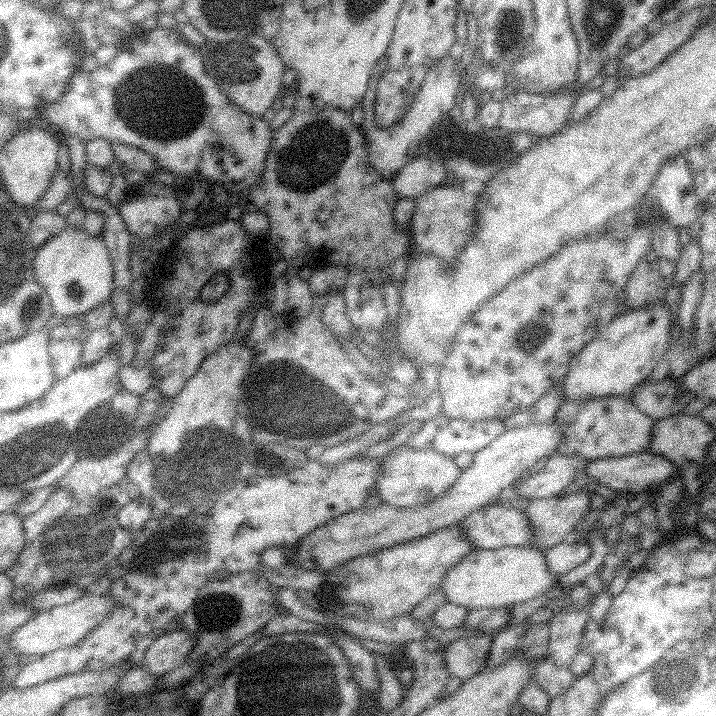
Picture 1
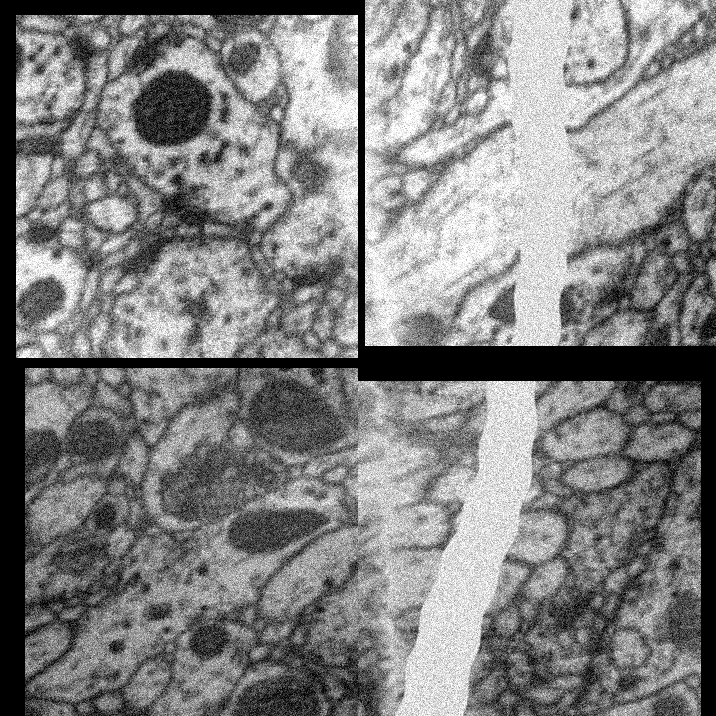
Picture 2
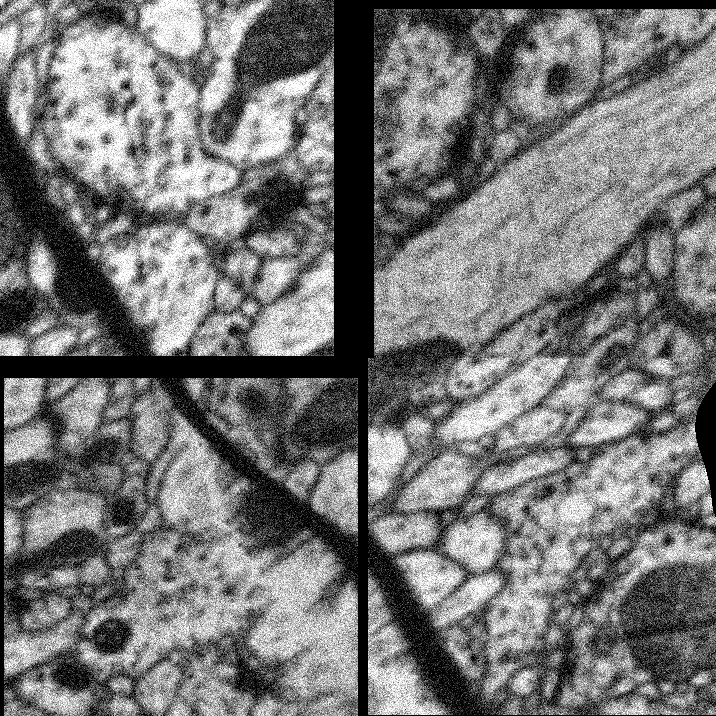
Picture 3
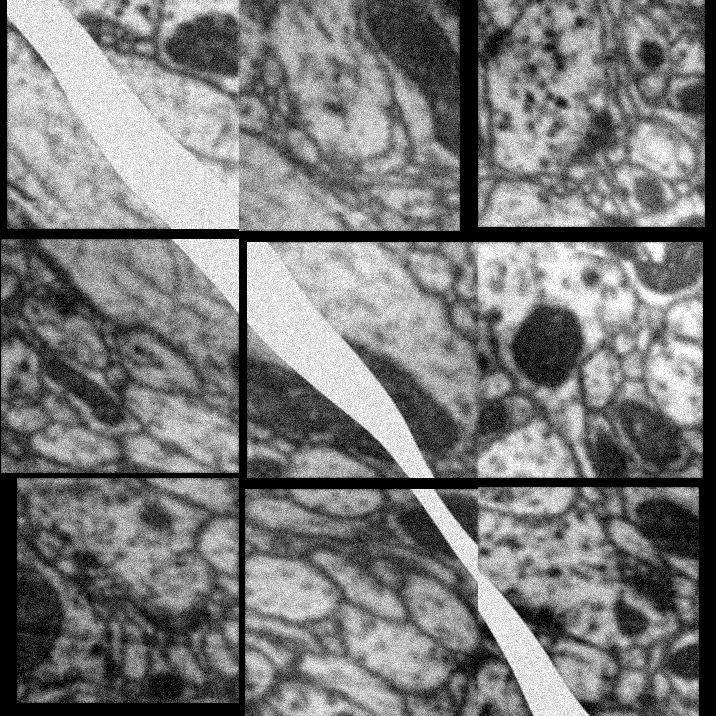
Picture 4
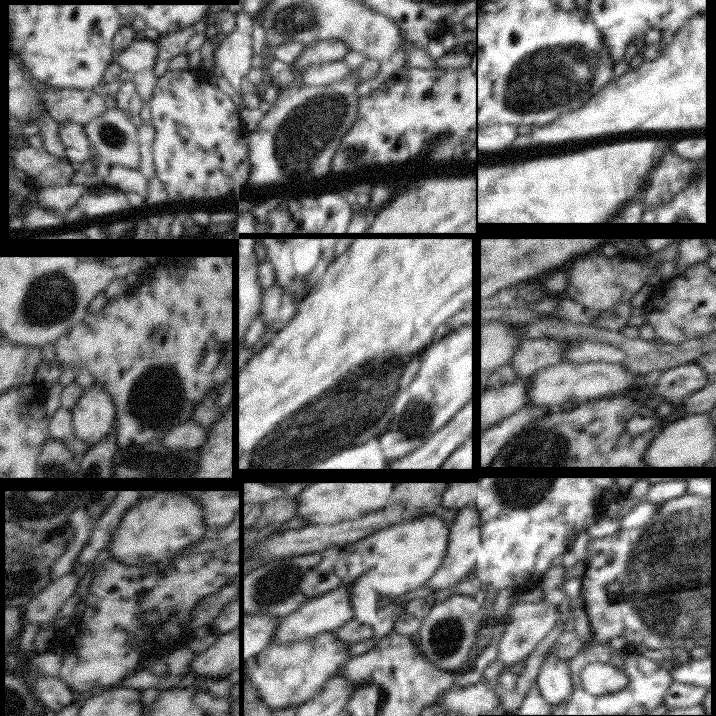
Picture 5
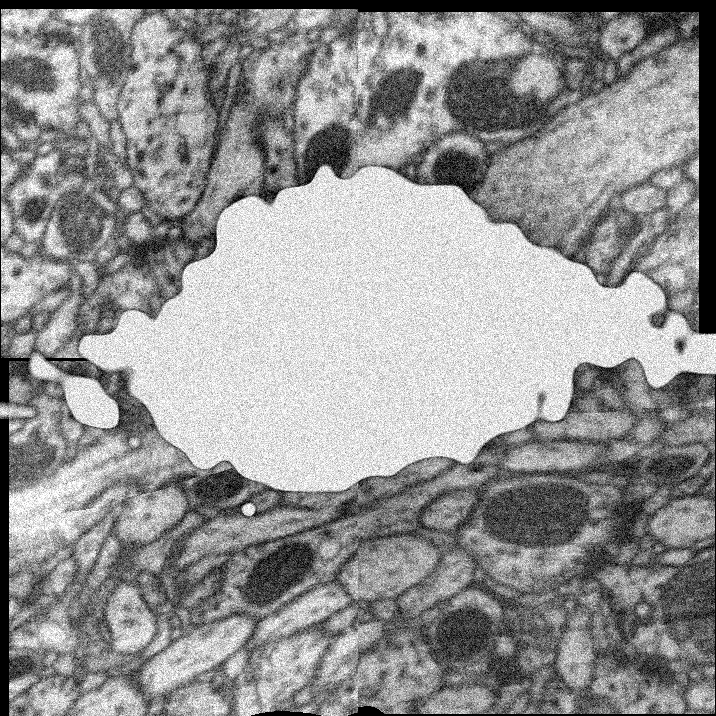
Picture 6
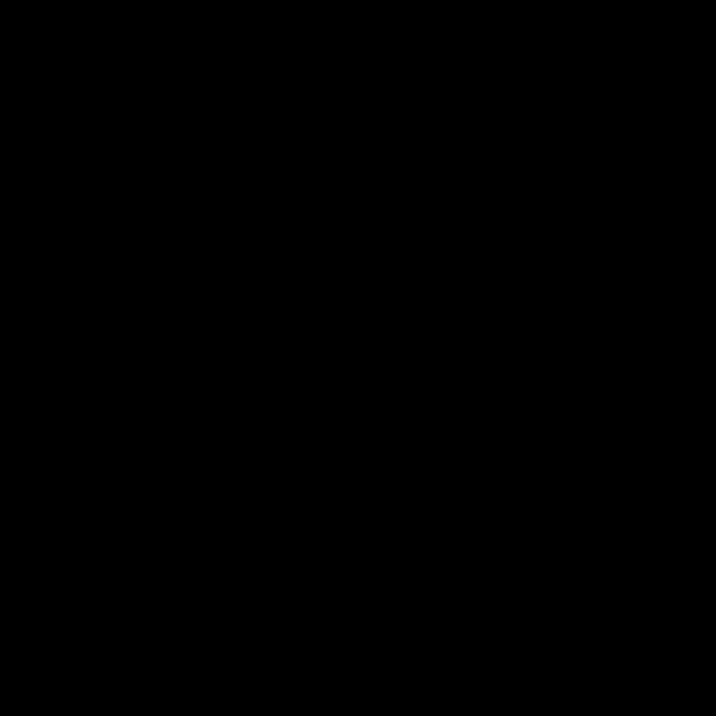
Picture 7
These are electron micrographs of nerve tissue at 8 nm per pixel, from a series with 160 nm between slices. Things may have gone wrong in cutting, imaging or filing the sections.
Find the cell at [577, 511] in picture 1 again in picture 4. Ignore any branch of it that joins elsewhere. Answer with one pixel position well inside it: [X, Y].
[221, 539]

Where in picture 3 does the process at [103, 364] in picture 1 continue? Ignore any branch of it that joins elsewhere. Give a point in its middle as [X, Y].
[10, 469]

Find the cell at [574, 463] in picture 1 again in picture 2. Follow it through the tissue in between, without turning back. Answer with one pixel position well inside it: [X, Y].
[462, 485]

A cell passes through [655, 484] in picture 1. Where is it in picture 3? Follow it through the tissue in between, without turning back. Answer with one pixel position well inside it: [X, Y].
[505, 476]

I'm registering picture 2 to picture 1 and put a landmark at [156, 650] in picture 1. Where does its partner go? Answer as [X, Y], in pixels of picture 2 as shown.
[151, 675]

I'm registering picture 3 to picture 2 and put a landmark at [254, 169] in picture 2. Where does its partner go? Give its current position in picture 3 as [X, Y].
[187, 144]

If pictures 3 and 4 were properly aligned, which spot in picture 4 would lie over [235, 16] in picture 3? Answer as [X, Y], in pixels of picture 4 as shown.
[439, 2]

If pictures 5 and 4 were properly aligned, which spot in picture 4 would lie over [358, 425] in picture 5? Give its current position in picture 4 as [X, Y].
[323, 433]

